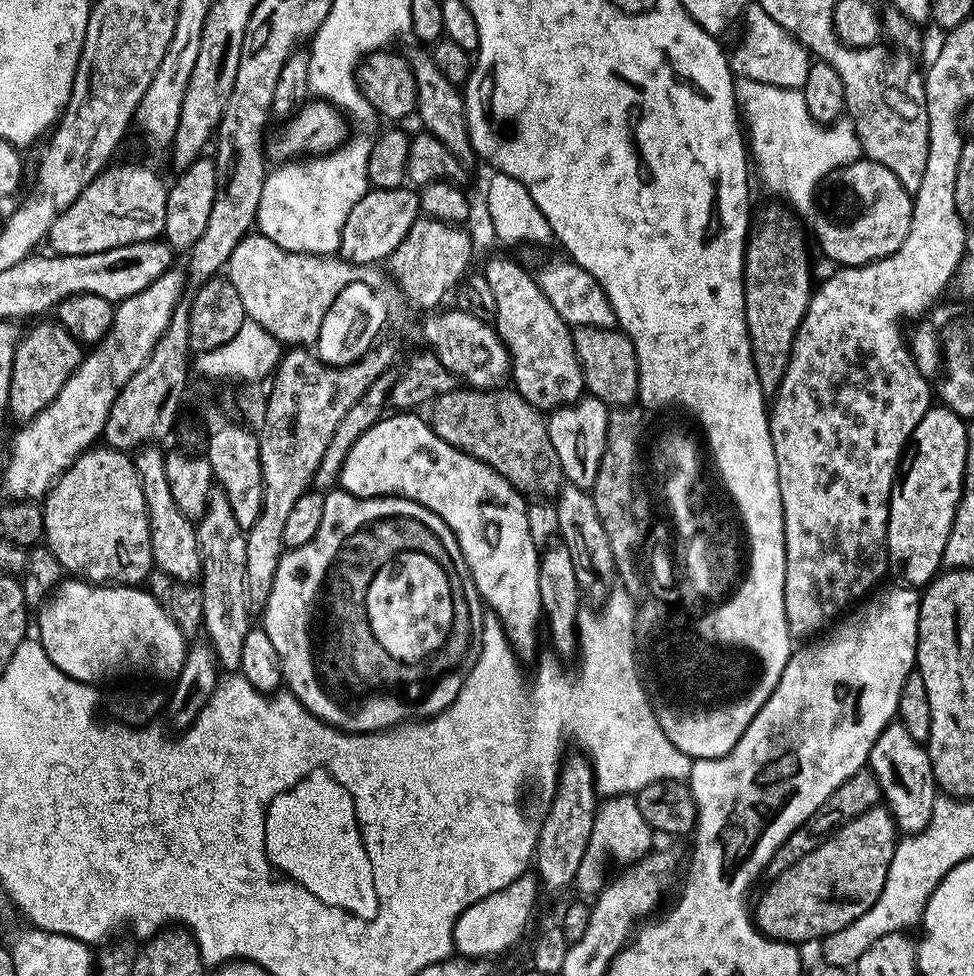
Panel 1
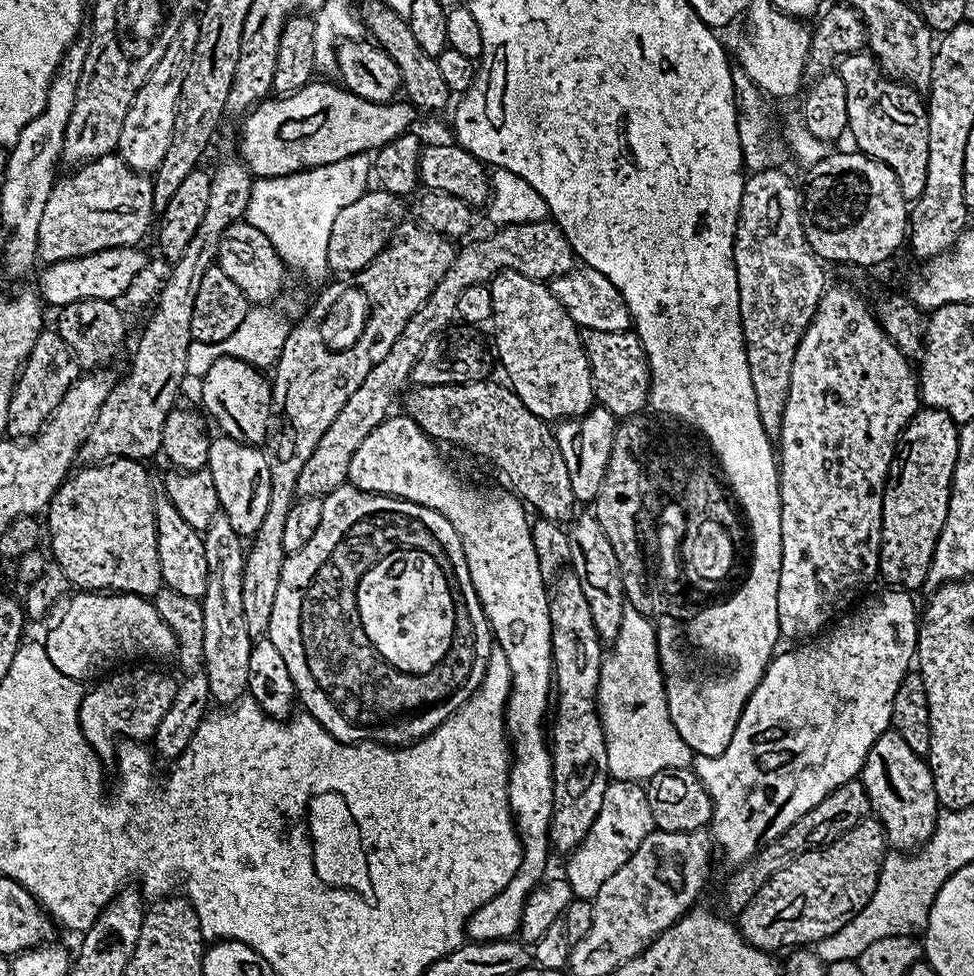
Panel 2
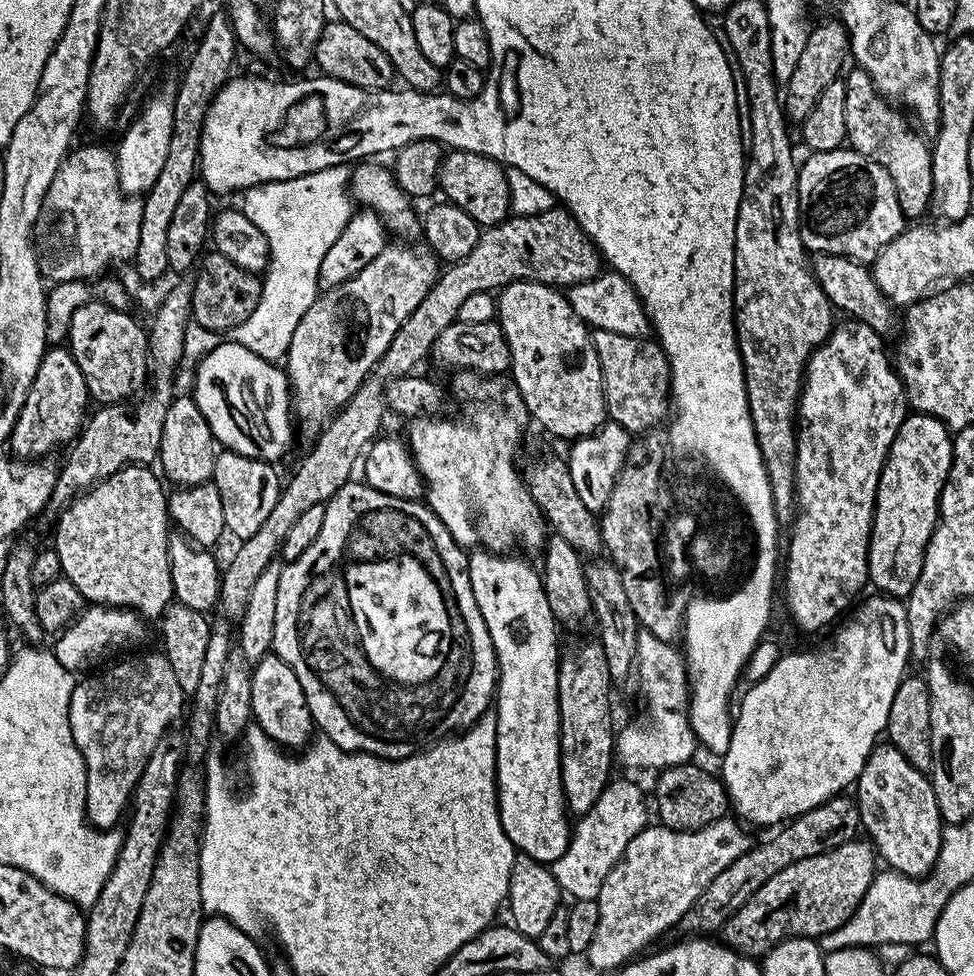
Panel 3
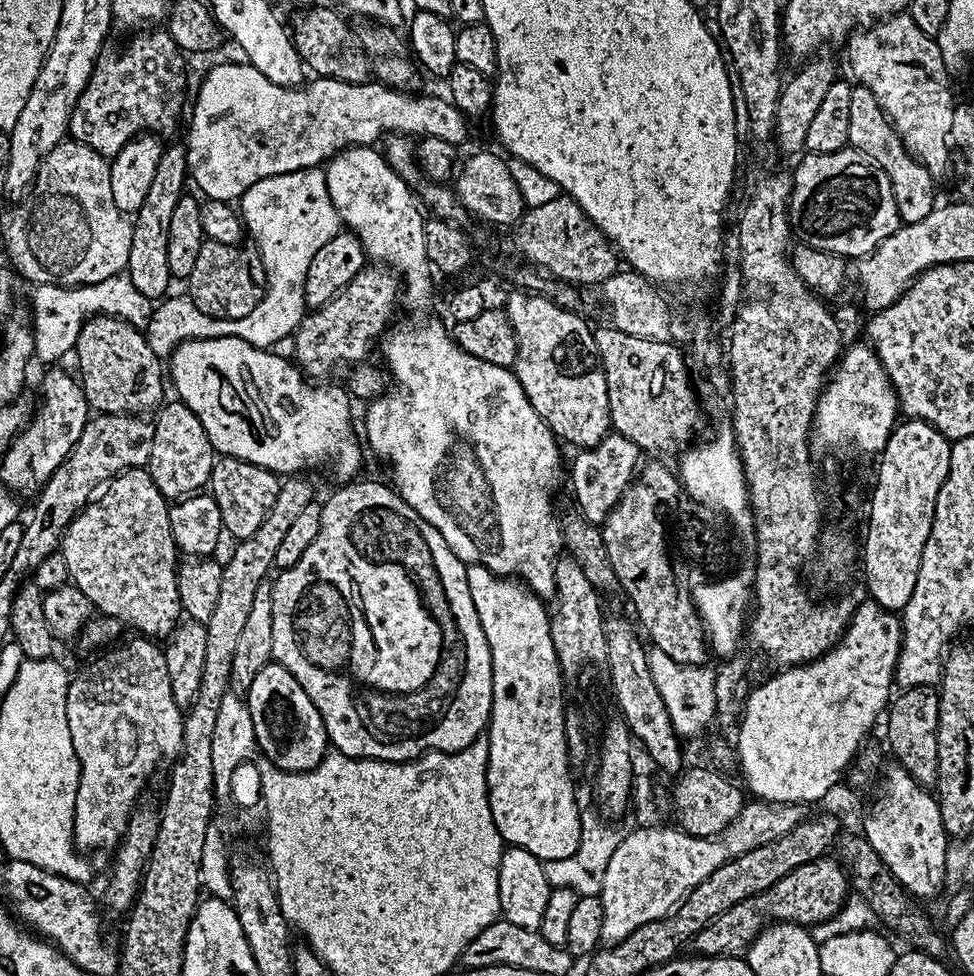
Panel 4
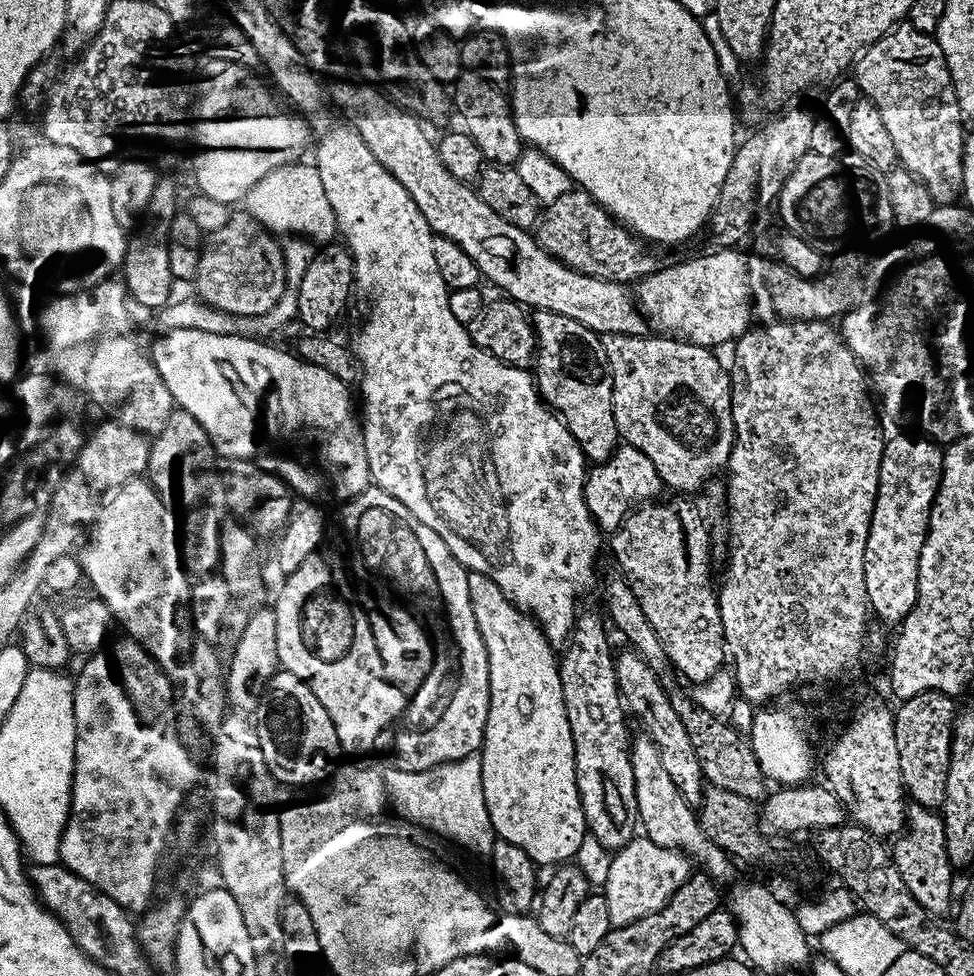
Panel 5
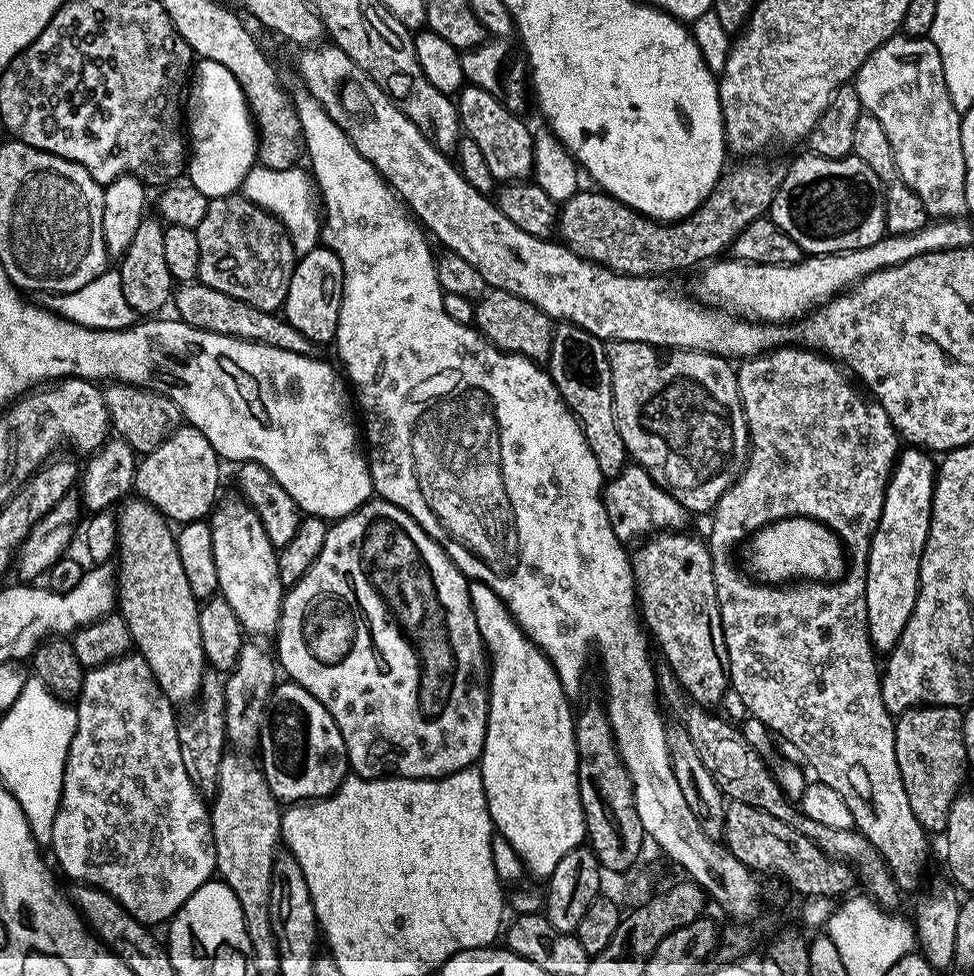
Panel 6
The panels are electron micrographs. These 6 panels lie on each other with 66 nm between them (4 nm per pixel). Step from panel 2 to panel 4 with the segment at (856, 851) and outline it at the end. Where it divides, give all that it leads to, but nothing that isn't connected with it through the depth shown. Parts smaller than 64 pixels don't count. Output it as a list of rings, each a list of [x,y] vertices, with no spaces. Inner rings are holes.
[[[825,858],[810,862],[806,866],[798,866],[798,870],[790,870],[790,874],[786,874],[786,878],[774,882],[774,886],[770,886],[757,896],[752,896],[749,900],[738,902],[738,906],[726,910],[726,914],[720,914],[714,922],[710,922],[710,926],[706,926],[706,930],[698,932],[690,945],[691,951],[698,956],[743,957],[747,953],[749,946],[756,941],[756,935],[759,932],[763,932],[769,924],[777,922],[805,926],[821,924],[840,912],[840,909],[844,907],[844,901],[848,899],[849,895],[849,876],[838,859]]]

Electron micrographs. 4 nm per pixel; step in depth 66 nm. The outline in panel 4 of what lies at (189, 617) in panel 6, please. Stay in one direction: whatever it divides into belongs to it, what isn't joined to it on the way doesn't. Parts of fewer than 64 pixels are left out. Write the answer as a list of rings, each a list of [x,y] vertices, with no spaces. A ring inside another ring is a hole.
[[[130,468],[81,509],[64,532],[58,549],[66,558],[69,581],[90,598],[95,611],[115,618],[121,625],[137,628],[140,631],[137,633],[144,638],[167,638],[182,620],[176,581],[178,549],[170,534],[169,507],[169,501],[159,492],[151,474],[144,468]]]

